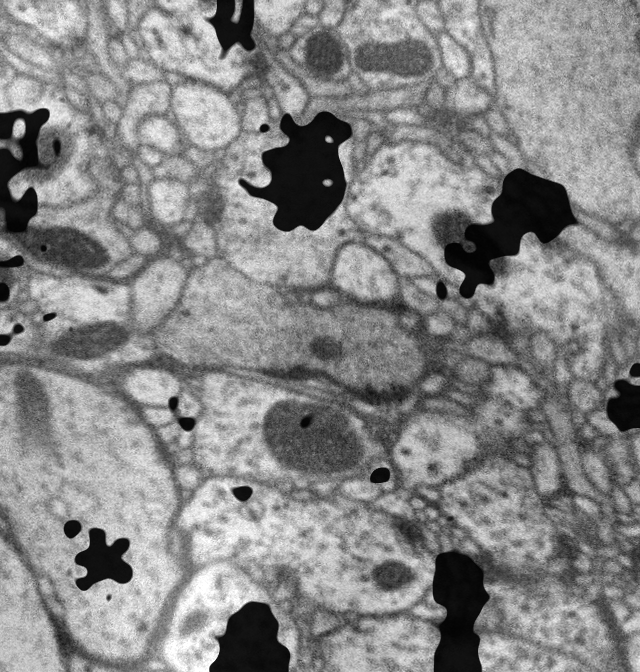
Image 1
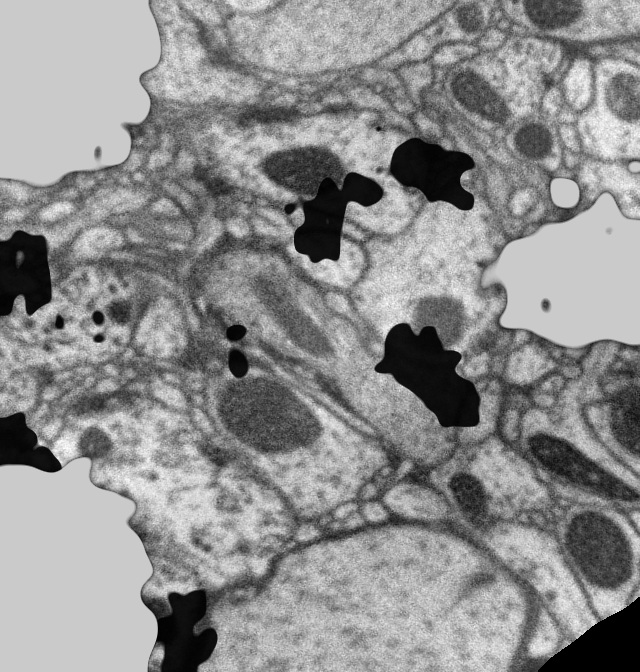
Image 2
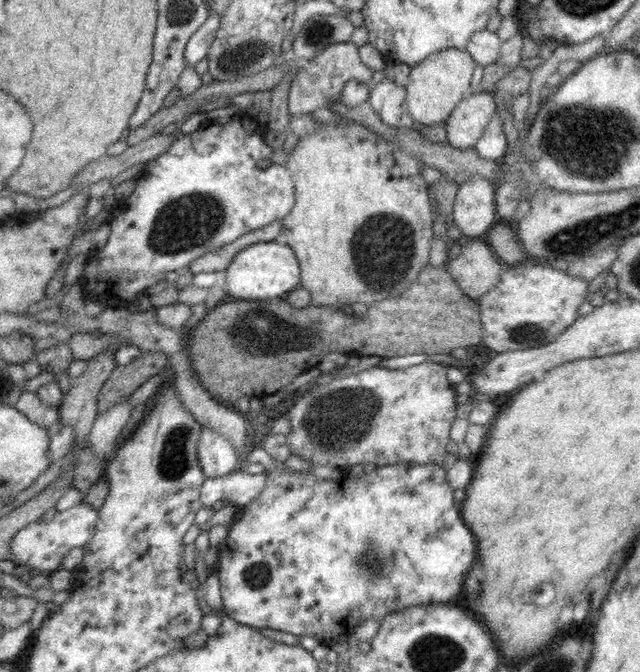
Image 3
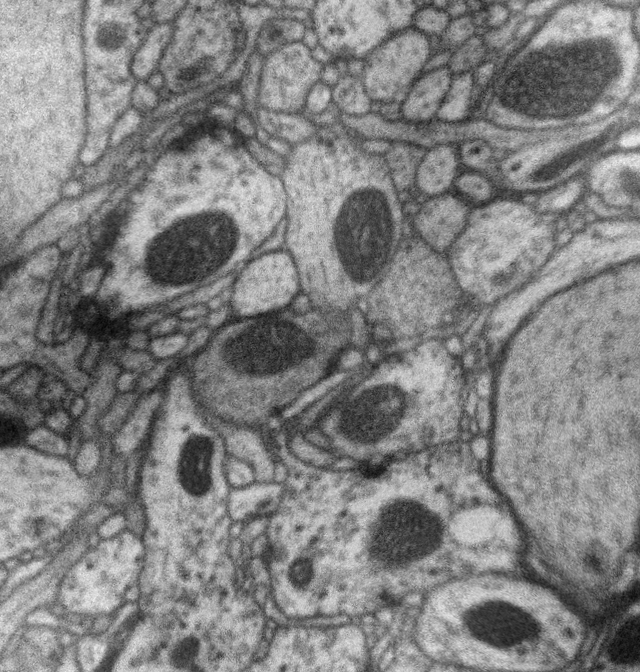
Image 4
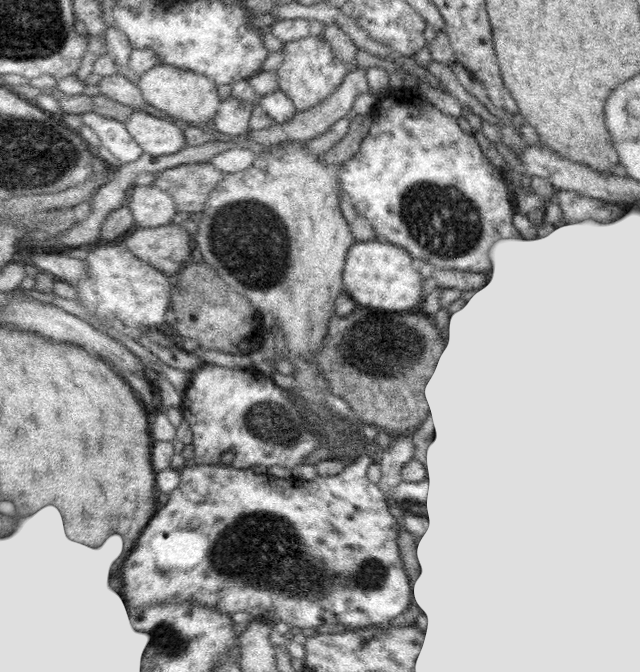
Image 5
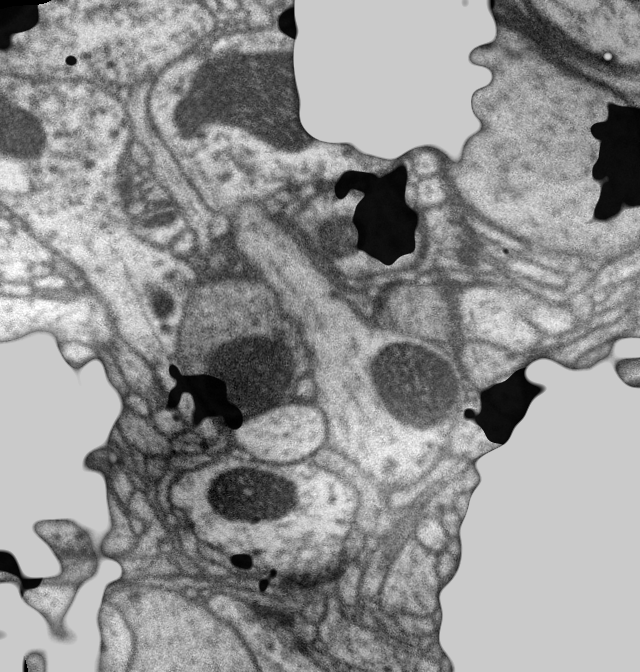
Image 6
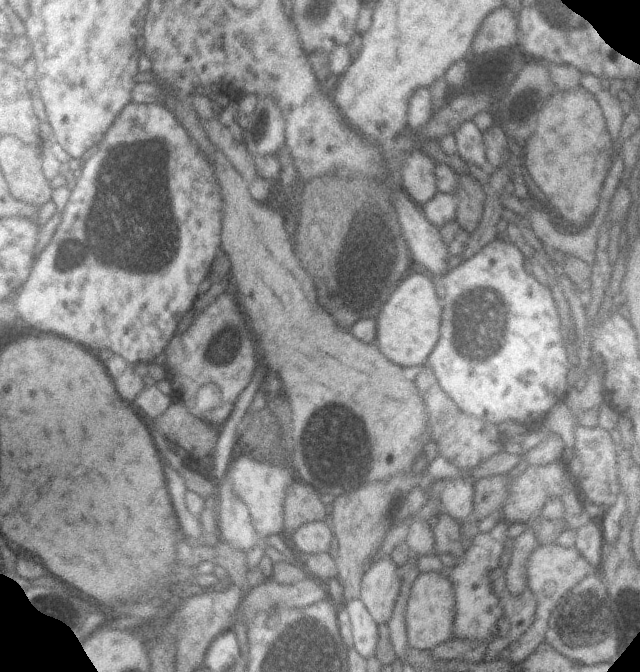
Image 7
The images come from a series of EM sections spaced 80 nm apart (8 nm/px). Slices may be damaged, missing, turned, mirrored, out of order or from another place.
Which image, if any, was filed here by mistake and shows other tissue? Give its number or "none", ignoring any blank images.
none

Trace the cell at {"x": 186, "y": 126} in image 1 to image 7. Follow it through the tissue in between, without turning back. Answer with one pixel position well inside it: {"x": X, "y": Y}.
{"x": 429, "y": 619}

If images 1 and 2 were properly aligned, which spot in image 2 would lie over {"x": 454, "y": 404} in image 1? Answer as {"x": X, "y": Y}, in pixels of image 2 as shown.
{"x": 174, "y": 269}

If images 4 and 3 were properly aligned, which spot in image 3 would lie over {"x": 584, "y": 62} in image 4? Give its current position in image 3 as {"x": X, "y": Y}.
{"x": 614, "y": 121}

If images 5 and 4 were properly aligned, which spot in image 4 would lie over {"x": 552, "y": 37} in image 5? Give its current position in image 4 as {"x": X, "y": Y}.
{"x": 20, "y": 90}

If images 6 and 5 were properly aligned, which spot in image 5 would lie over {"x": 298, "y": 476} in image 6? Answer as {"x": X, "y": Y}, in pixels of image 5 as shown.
{"x": 386, "y": 222}

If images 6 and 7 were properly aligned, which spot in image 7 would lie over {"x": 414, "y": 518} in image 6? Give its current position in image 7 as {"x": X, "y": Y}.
{"x": 458, "y": 481}

